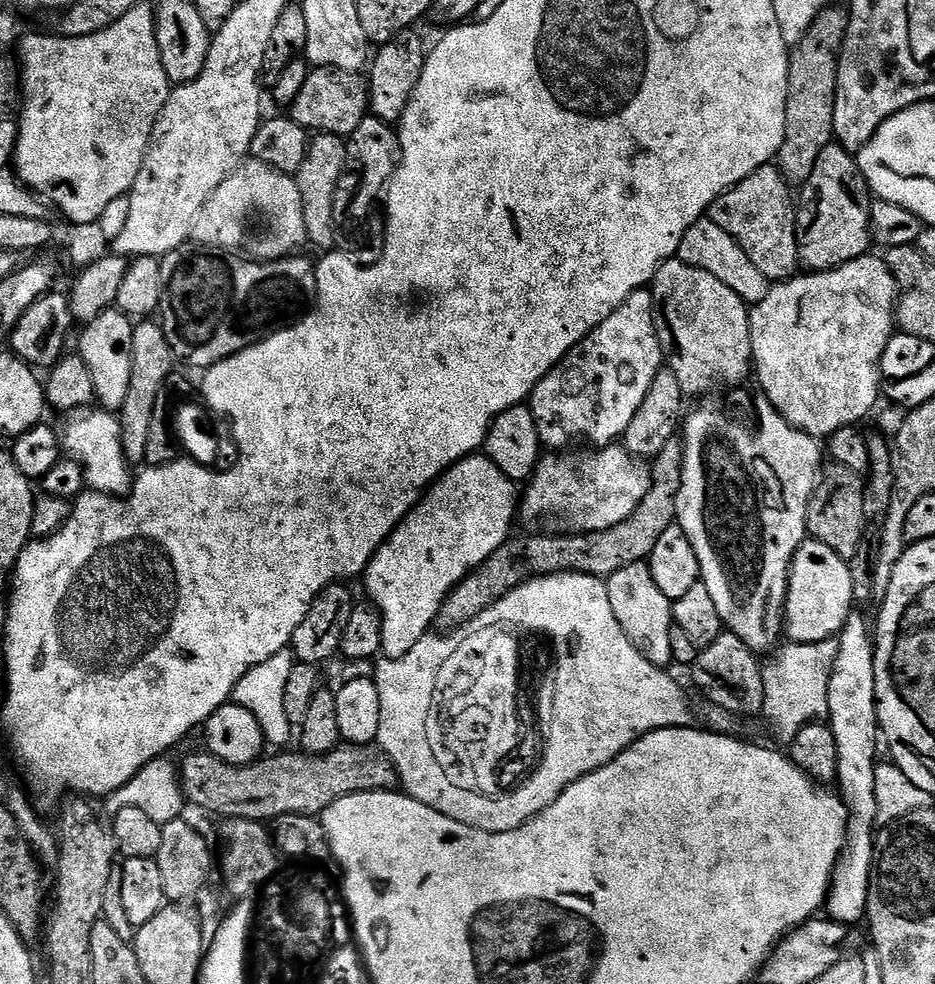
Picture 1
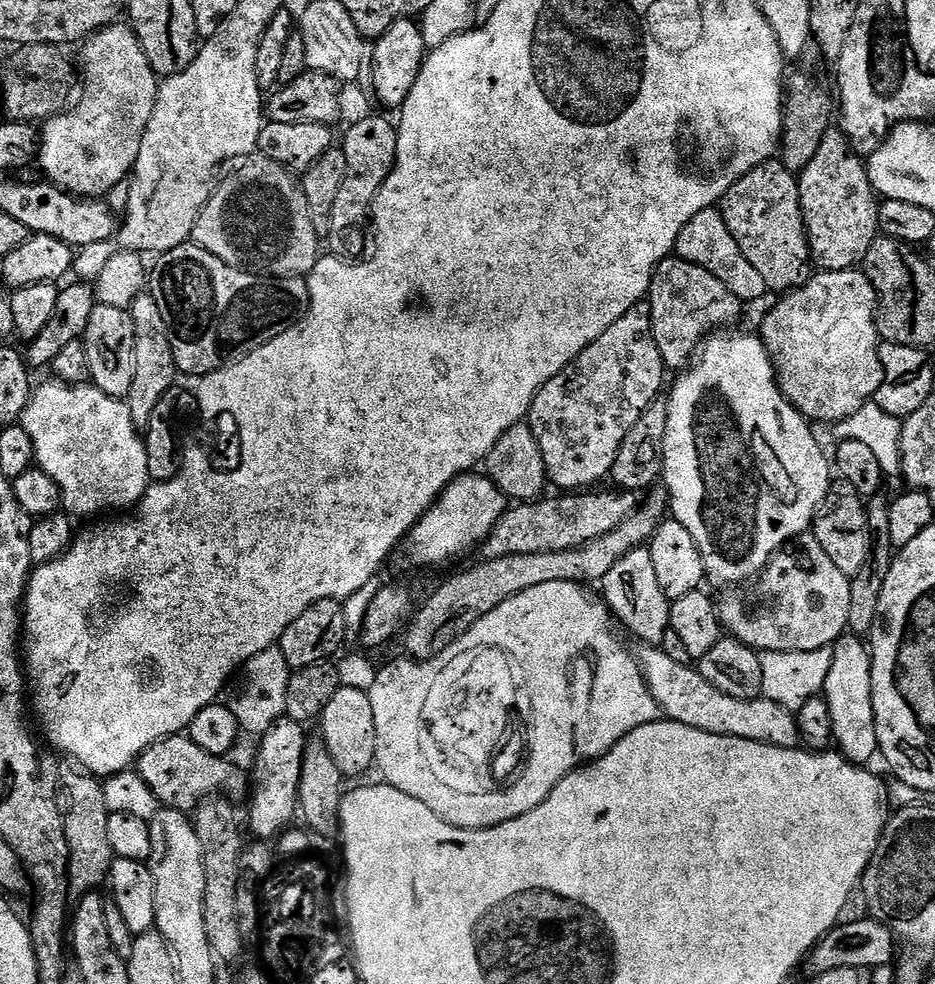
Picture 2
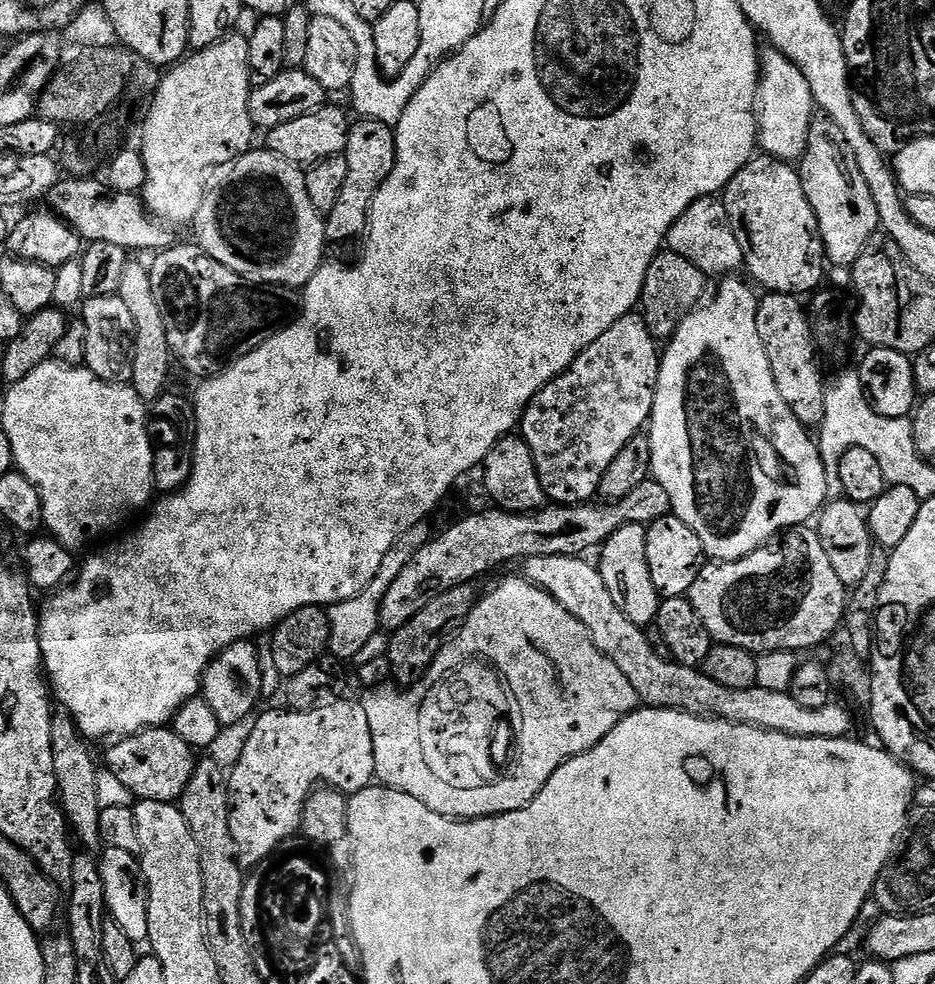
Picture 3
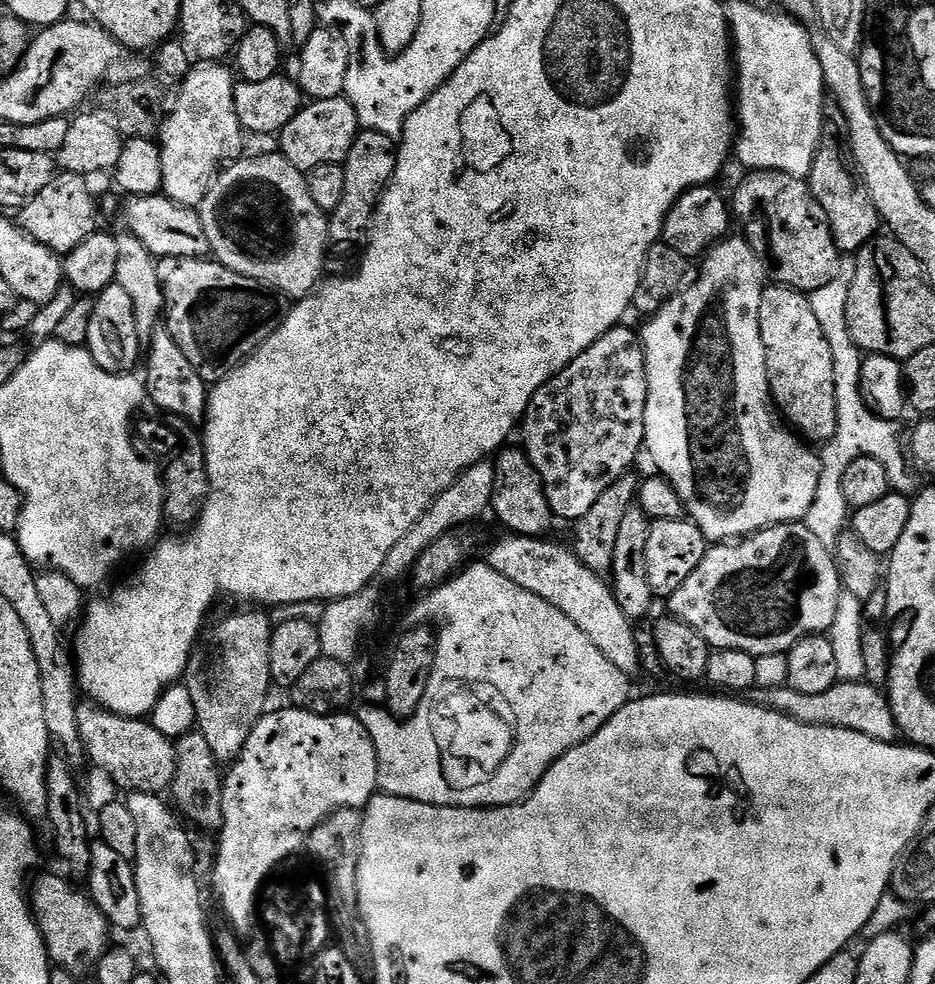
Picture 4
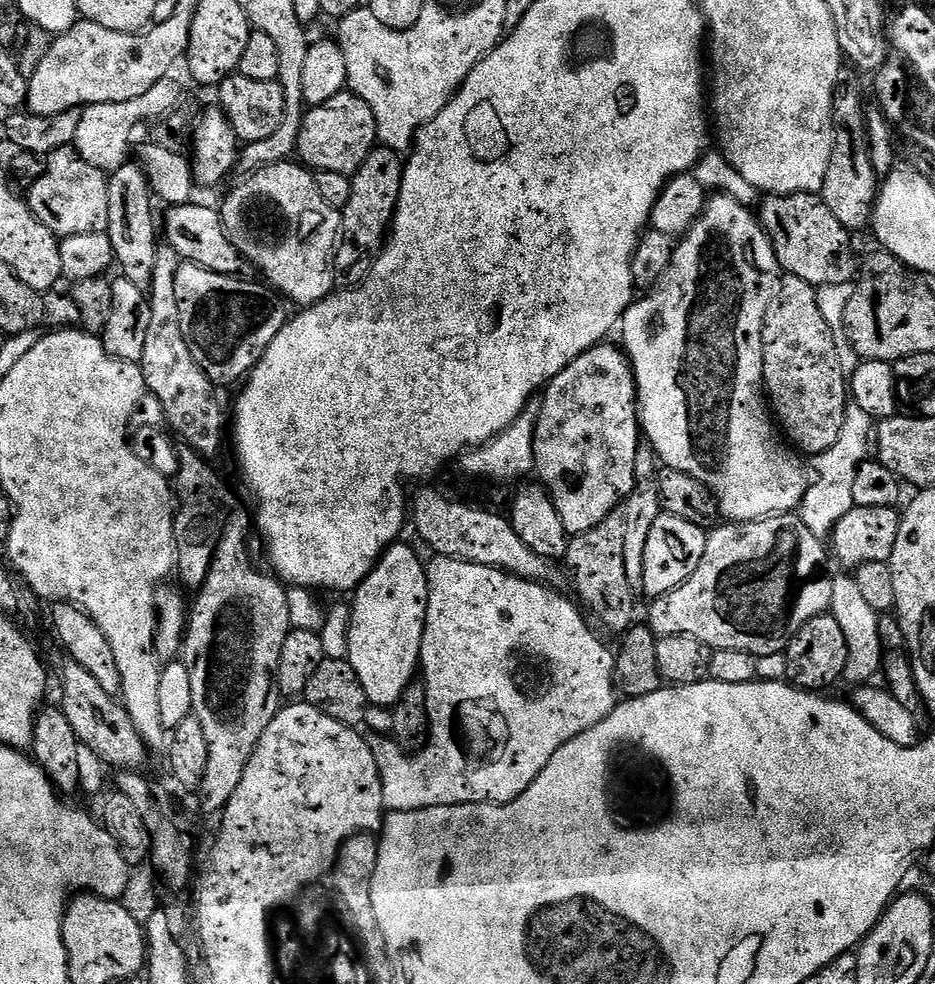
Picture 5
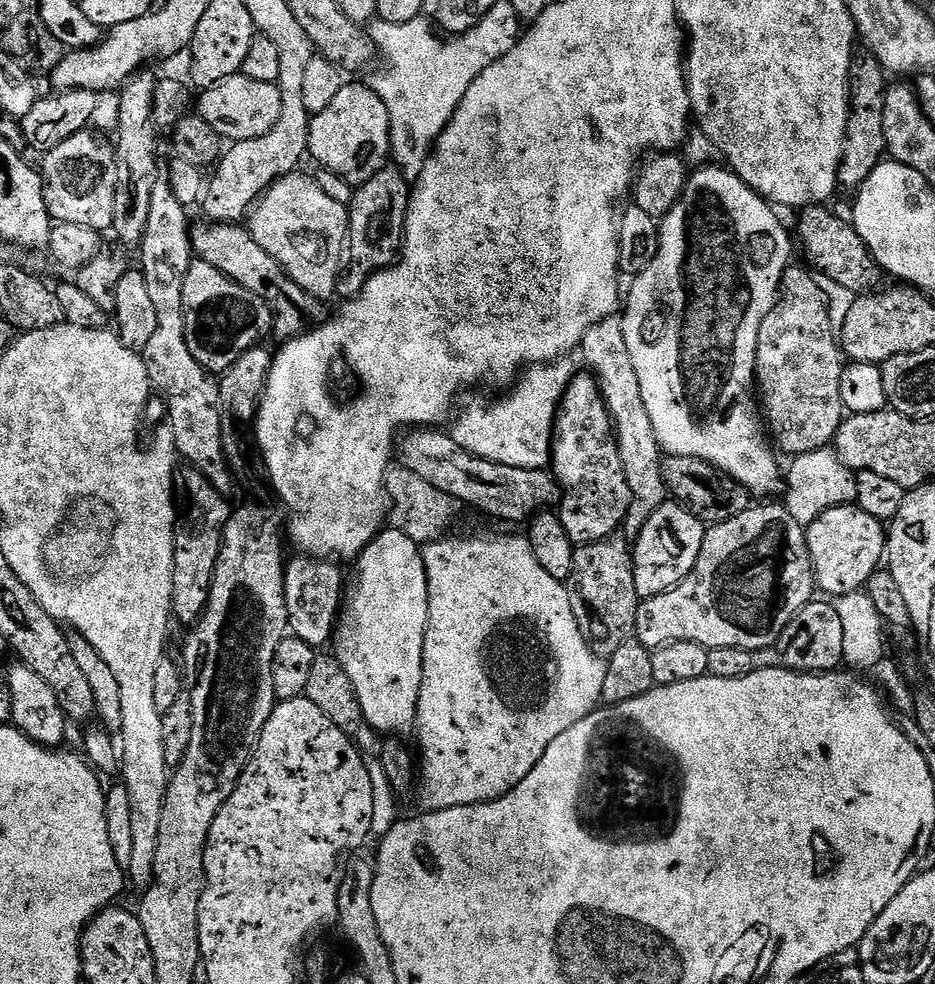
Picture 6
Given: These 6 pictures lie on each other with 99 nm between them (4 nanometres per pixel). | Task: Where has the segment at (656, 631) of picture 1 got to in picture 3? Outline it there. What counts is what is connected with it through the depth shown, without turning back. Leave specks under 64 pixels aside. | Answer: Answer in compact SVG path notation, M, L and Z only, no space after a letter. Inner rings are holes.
M627 524L618 529L614 535L607 540L599 549L598 567L602 578L606 582L612 597L616 599L616 604L627 616L630 622L641 626L648 626L655 621L658 610L660 609L660 601L662 599L660 591L654 586L654 578L650 570L650 562L648 561L648 530L643 524Z

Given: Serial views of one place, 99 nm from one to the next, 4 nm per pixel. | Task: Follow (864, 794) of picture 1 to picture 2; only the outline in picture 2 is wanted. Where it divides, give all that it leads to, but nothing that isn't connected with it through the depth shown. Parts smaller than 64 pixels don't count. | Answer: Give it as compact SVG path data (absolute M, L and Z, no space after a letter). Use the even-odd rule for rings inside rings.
M846 632L837 639L832 649L830 673L822 694L830 706L833 739L841 755L853 764L864 766L879 753L877 727L874 726L873 683L870 679L871 651L859 635L851 632Z

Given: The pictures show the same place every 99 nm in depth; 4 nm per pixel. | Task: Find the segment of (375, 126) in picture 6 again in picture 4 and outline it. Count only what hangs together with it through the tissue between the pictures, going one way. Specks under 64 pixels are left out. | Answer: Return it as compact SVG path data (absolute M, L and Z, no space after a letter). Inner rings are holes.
M344 96L312 100L301 107L296 117L278 134L279 155L287 158L295 168L307 174L318 166L344 164L357 136L362 131L354 106Z

